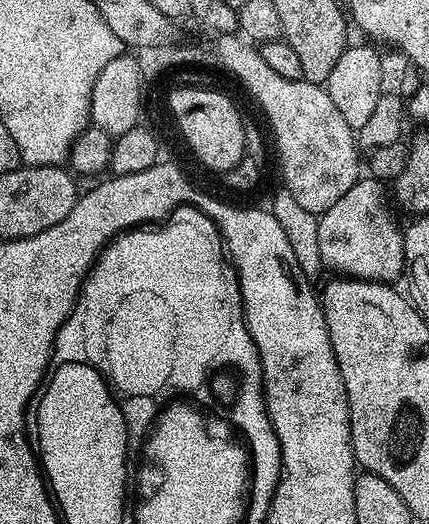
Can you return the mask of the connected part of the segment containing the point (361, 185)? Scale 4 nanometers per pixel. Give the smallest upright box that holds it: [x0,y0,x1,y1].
[318,177,405,283]

